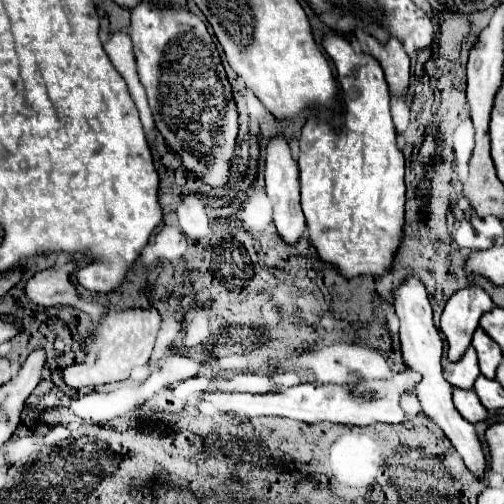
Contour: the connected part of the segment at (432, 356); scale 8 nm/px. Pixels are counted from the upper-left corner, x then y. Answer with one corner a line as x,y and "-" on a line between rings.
407,276
397,288
391,290
391,294
393,294
395,312
397,312
399,322
401,322
399,336
401,336
403,360
405,360
407,368
411,368
411,370
415,370
423,376
423,380
415,388
415,394
421,402
421,408
445,432
445,436
451,440
455,450
461,454
467,470
477,480
483,480
487,470
489,470
485,450
481,446
481,440
475,434
475,426
469,424
467,420
463,420
459,416
457,408
453,406
453,400
451,400
453,386
449,386
443,378
443,346
445,344
443,344
437,328
433,326
433,310
431,310
431,302
429,302
429,294
425,290
425,284
415,276

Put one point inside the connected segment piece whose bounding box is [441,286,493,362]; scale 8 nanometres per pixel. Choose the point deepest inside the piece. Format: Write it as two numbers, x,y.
460,319

